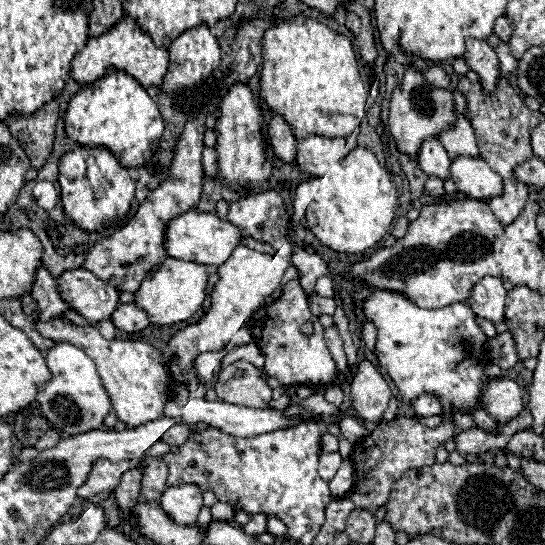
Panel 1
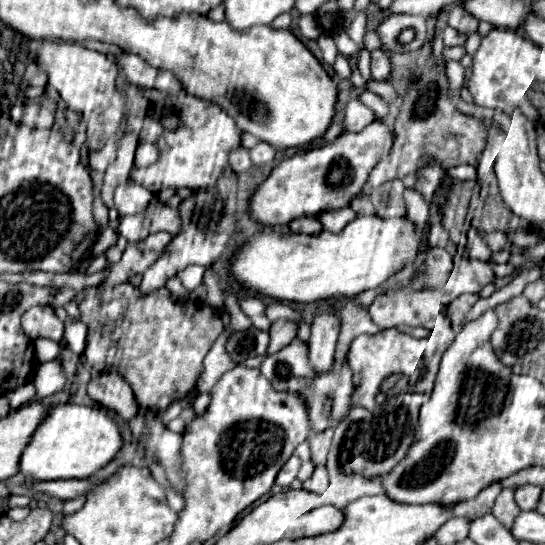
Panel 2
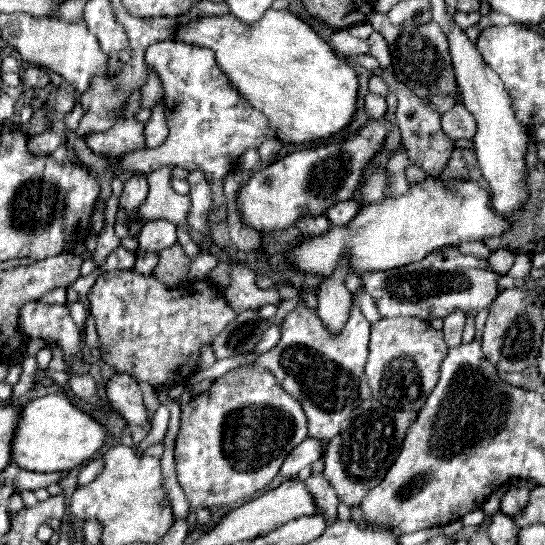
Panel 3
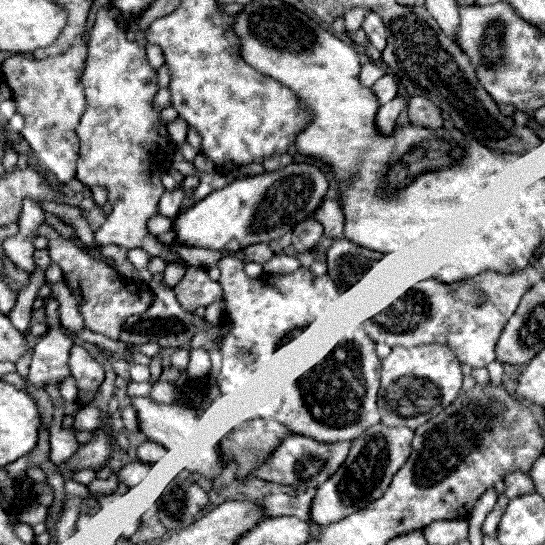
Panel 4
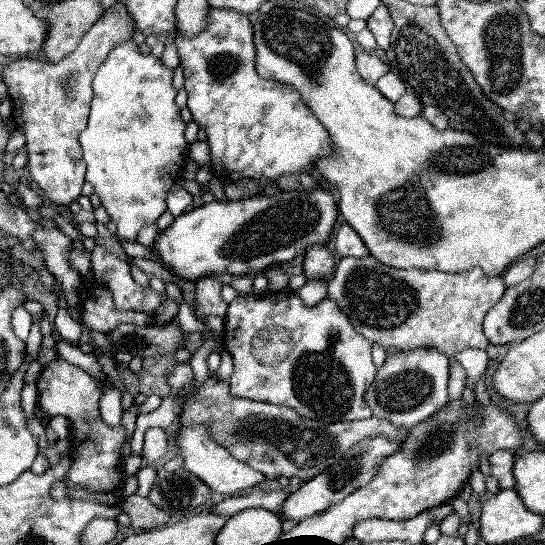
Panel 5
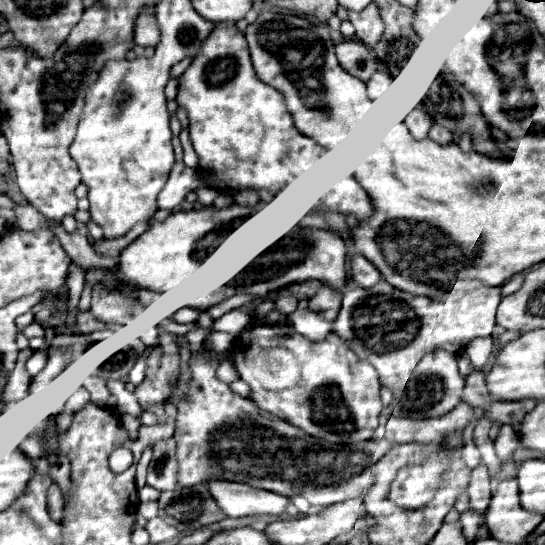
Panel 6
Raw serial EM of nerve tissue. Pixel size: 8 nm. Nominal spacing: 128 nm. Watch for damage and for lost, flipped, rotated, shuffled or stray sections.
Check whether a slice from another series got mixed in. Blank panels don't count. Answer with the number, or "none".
1

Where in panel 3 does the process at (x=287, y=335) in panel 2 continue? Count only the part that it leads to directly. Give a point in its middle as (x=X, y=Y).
(x=271, y=338)

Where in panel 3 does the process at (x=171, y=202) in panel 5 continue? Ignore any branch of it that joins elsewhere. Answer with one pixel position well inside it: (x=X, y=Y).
(x=157, y=237)

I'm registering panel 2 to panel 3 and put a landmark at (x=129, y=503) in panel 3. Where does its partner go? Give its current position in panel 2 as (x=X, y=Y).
(x=122, y=516)

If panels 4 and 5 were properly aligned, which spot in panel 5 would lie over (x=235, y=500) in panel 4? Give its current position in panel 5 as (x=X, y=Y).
(x=231, y=496)

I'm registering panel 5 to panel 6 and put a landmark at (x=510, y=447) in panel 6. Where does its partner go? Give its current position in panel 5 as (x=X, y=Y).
(x=499, y=452)

